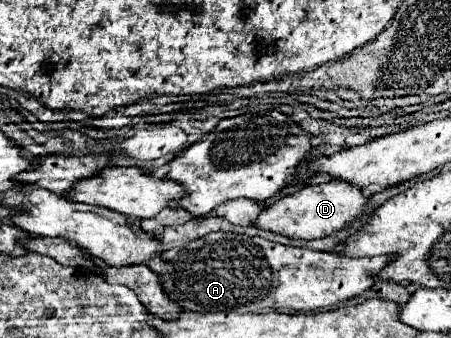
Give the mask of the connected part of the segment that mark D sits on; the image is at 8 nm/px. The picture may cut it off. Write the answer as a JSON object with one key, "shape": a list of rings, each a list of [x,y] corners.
{"shape":[[[330,180],[326,184],[306,186],[294,194],[280,198],[276,204],[262,210],[254,226],[280,232],[284,236],[294,236],[294,238],[308,238],[308,240],[322,238],[322,236],[338,232],[340,228],[350,226],[356,218],[360,218],[366,212],[368,202],[370,198],[364,196],[362,188],[344,180]]]}

